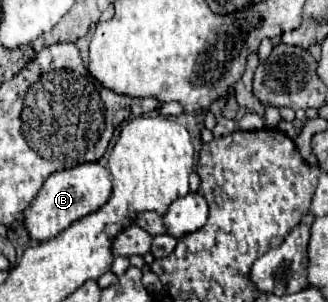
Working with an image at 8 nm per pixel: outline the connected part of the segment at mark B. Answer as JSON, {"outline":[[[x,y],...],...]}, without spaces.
{"outline":[[[82,163],[72,169],[58,171],[56,175],[50,175],[46,179],[44,187],[36,195],[28,211],[24,211],[24,225],[32,239],[48,241],[56,237],[60,231],[64,231],[72,221],[82,219],[84,215],[100,209],[108,201],[110,191],[112,191],[110,171],[100,163]]]}

